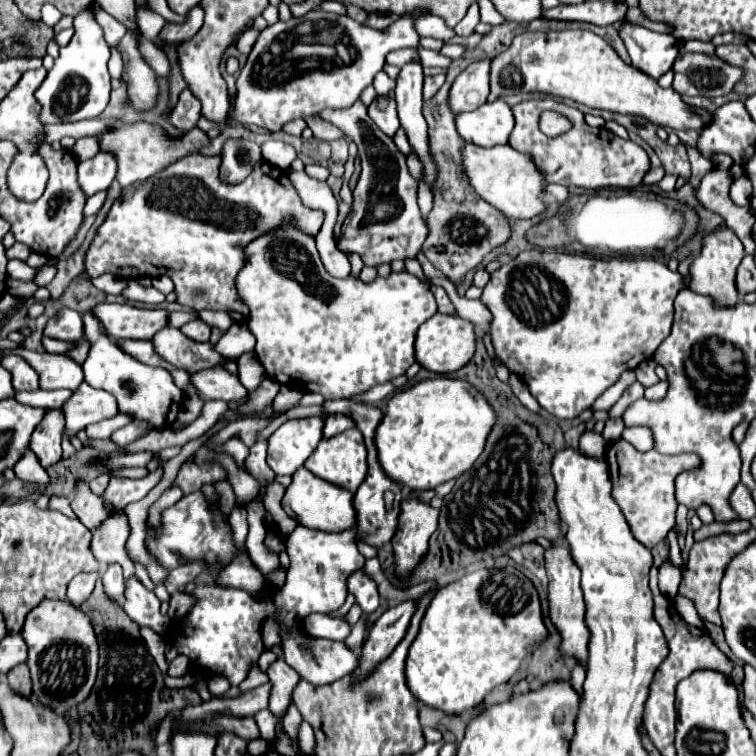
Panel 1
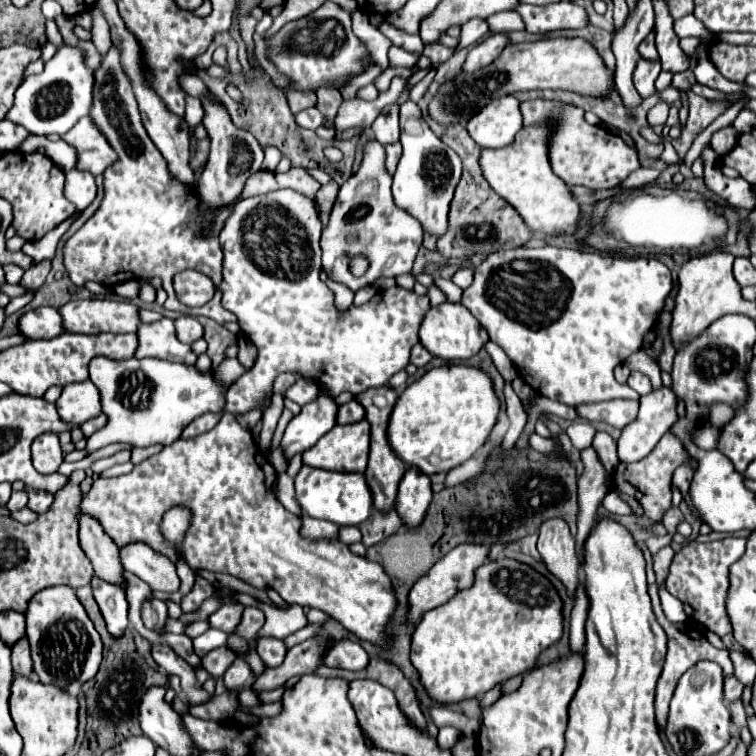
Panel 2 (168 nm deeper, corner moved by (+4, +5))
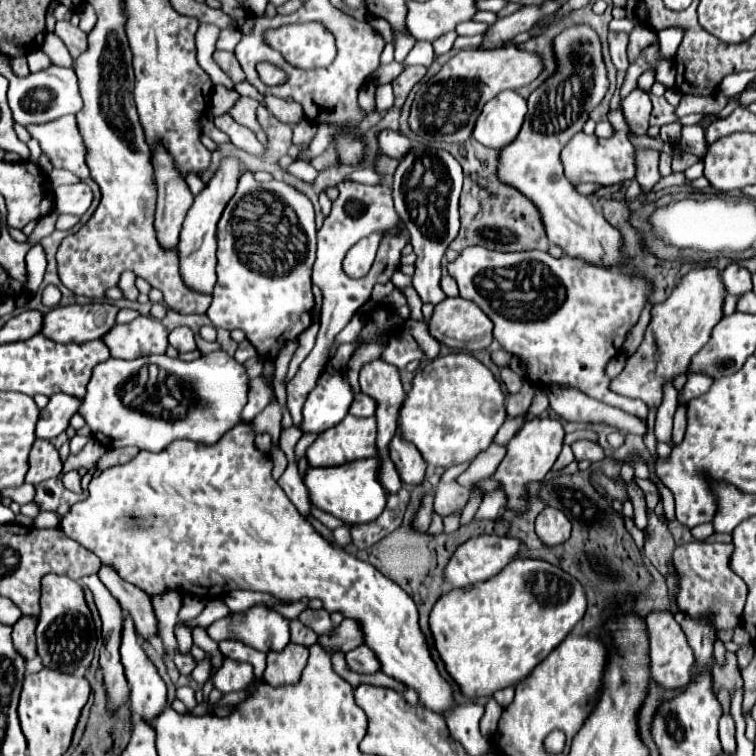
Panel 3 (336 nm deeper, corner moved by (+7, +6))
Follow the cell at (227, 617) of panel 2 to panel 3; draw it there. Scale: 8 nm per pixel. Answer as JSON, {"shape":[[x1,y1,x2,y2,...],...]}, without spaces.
{"shape":[[225,639,225,641,219,641,219,651,229,657,229,659,235,659,235,661,245,661,245,663,251,663,253,669,255,669,255,677,257,679,263,679,263,673,265,673,265,653,237,641,237,639]]}

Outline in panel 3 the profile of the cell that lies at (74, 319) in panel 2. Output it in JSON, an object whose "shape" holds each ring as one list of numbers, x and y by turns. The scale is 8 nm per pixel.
{"shape":[[111,303,59,305,45,315,43,335,57,343,87,343,105,337,117,319,119,307]]}

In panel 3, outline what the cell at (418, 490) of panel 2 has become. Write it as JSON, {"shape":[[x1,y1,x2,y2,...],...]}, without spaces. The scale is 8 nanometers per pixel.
{"shape":[[401,437,391,439,389,455,399,471,399,477,405,485,421,485,425,479,425,461,421,461,421,453,413,449,407,441,401,441]]}

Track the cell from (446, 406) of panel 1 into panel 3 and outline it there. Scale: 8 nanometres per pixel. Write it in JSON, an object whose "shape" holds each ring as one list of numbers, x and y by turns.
{"shape":[[451,353,445,357,437,357,433,361,427,361,413,377,413,387,407,393,407,399,399,411,401,437,413,443,423,455,423,459,433,467,447,469,451,465,471,461,479,451,485,451,489,447,495,433,503,425,505,421,503,401,505,401,505,395,501,391,499,381,471,353]]}

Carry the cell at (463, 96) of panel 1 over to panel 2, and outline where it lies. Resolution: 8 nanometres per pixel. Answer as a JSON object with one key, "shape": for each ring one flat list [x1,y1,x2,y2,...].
{"shape":[[494,32,492,36,484,38,480,44,476,44,468,52,468,58,466,58,462,68,466,72,474,72,474,70,478,70,482,66,488,66,504,50,504,46,508,46,508,44,510,44,510,40,508,40,508,36,504,32]]}

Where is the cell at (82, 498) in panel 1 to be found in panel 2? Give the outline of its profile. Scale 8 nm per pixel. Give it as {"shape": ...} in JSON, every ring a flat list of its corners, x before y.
{"shape":[[80,518,80,546,92,562,98,578,126,588,120,550,94,518]]}

